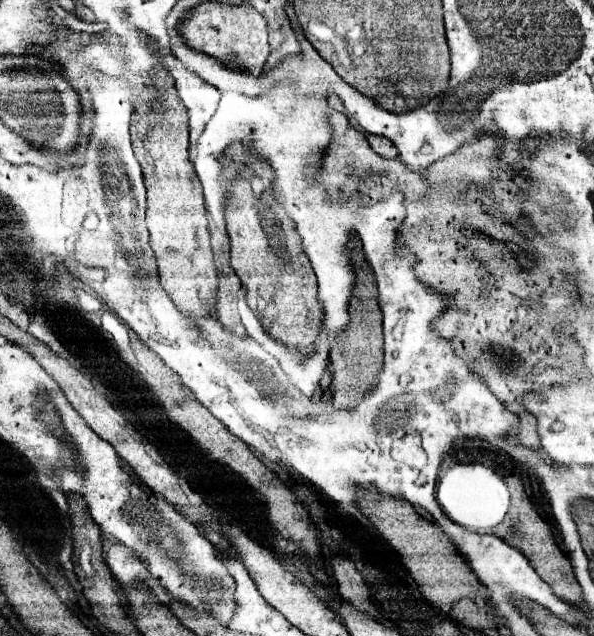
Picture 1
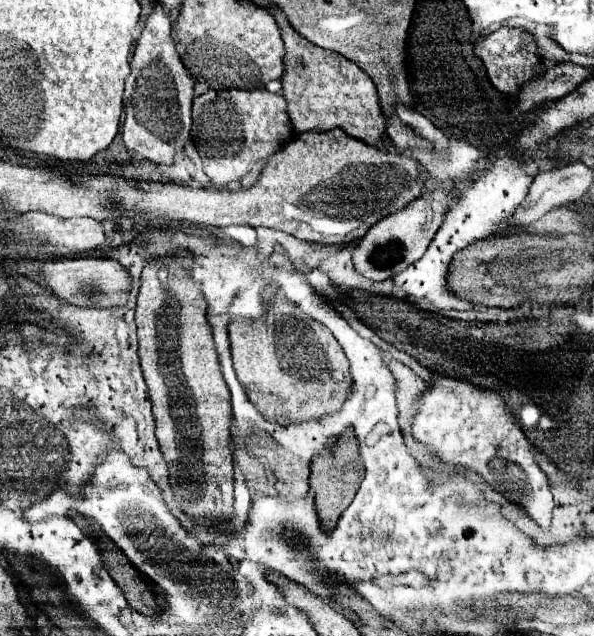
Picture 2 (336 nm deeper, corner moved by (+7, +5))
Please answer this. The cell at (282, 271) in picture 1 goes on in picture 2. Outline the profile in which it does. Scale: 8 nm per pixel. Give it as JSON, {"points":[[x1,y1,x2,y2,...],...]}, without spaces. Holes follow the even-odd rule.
{"points":[[240,318,230,324,234,372,256,410,266,420,278,424,320,420,338,412,352,392,352,376,348,358,332,332,324,330,324,334,320,334,320,350,284,350,284,354,292,354,292,362,284,362,280,344,268,334,264,322,268,322,268,318,256,322]]}

